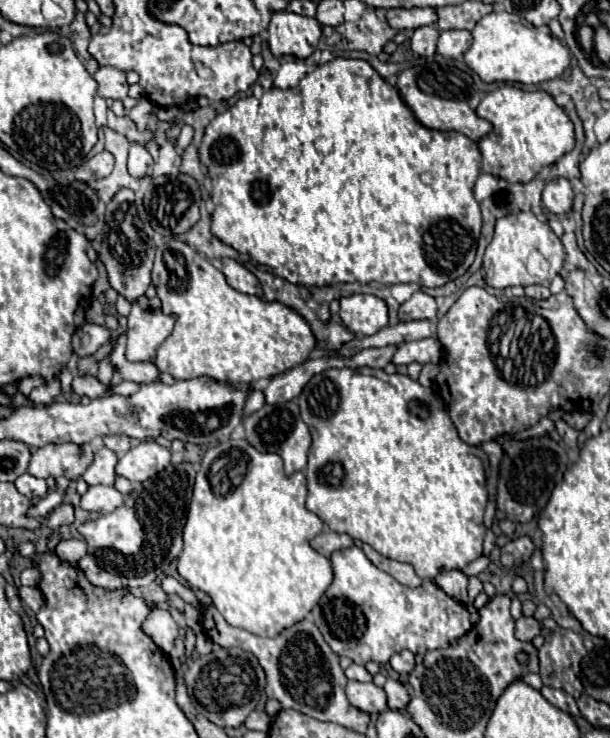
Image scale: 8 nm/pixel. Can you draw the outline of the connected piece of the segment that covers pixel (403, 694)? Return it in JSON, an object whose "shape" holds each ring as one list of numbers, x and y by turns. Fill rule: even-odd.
{"shape":[[388,679,384,683,384,691,388,695,388,707,390,709,396,709,396,711,404,711,410,703,410,693,408,693,408,687,398,681,398,679]]}

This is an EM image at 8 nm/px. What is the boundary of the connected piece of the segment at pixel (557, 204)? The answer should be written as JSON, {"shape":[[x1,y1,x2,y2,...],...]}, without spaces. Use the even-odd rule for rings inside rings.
{"shape":[[564,177,548,181,546,187,544,187,544,191,542,191,542,203,554,215,568,213,572,209,572,199,574,199,572,185]]}

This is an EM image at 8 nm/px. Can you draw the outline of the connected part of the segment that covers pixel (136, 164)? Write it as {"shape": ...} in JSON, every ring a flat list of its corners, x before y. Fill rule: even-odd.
{"shape":[[130,143,130,155,128,155,128,171,132,173,132,177,136,179,144,179,148,175,152,175,152,157,148,153,148,149,140,143]]}

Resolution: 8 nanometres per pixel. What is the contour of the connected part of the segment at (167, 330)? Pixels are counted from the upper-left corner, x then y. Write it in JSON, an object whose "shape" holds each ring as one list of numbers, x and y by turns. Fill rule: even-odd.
{"shape":[[140,297,128,315,126,359,132,363,150,361,156,349,170,337,174,321,176,317,162,313,158,297]]}

